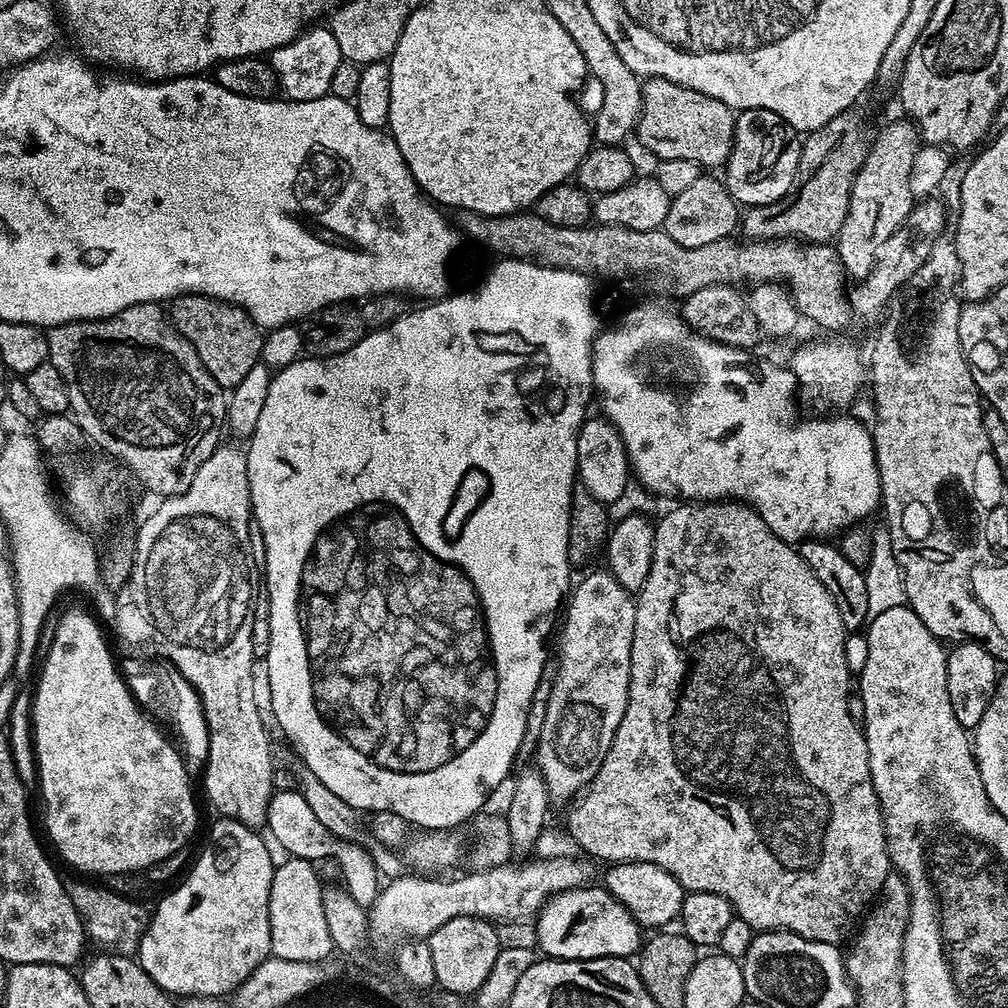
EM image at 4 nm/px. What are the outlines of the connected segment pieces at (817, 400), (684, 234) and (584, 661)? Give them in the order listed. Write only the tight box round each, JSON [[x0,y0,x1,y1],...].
[[790,334,866,414],[663,175,741,247],[535,571,636,801]]

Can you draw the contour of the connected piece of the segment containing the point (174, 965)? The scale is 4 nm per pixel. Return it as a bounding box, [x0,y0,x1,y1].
[138,818,274,998]

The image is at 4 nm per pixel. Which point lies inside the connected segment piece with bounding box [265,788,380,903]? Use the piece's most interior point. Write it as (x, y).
(291, 822)

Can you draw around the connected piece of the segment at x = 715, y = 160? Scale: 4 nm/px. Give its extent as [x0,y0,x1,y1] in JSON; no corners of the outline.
[635,76,737,170]

